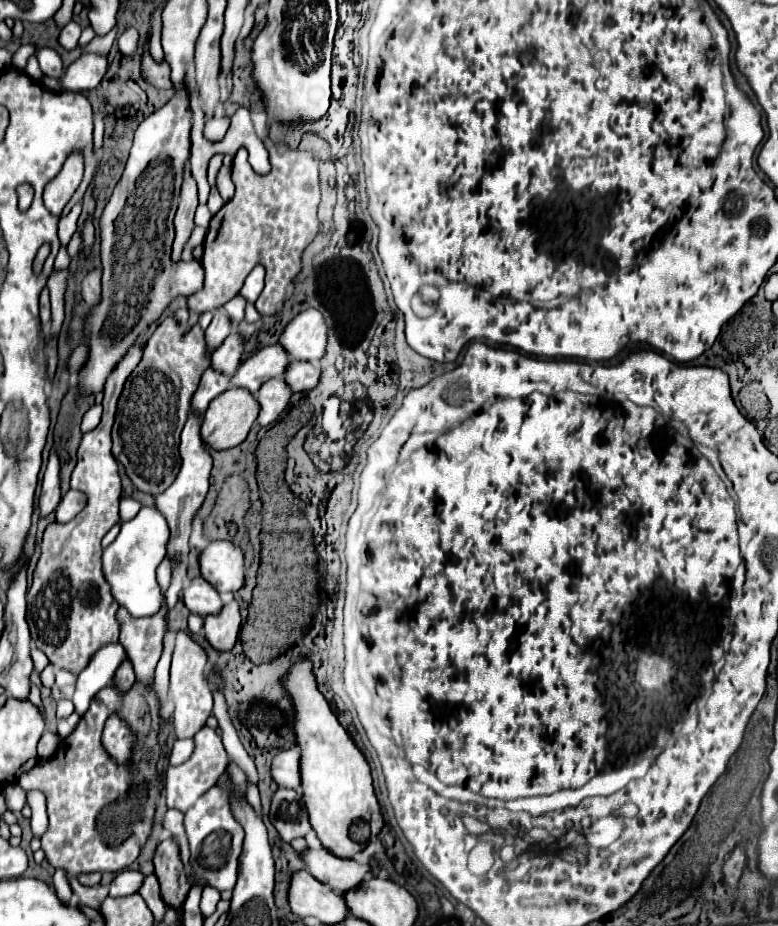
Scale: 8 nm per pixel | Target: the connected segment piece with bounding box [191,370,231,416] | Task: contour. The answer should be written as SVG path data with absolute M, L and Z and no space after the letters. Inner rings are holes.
M207 370L207 374L203 374L203 380L199 382L199 388L191 400L191 410L195 416L203 416L203 412L207 410L207 404L219 396L221 392L225 392L231 384L229 384L229 376L219 376L219 372L211 372Z

